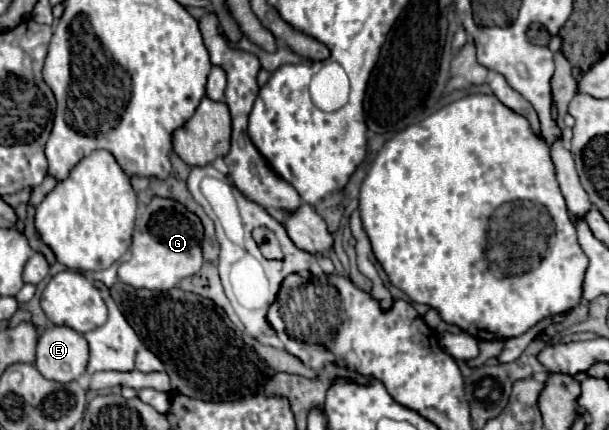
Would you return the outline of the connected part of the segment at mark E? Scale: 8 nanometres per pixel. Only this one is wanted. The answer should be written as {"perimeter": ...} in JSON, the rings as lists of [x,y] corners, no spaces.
{"perimeter":[[[52,325],[38,337],[34,365],[46,379],[58,383],[76,381],[86,371],[86,363],[88,343],[74,329]]]}

